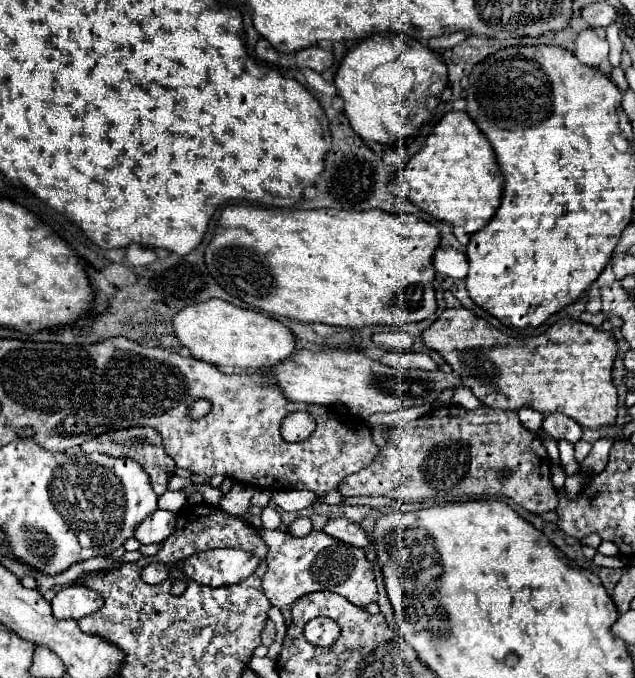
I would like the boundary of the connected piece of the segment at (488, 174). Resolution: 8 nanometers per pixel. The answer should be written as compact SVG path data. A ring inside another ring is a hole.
M448 112L432 128L422 150L406 160L400 180L408 182L408 200L426 214L464 228L468 234L484 228L500 206L502 174L490 142L466 112Z

